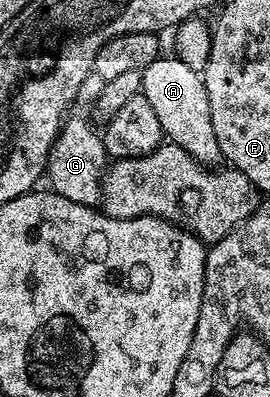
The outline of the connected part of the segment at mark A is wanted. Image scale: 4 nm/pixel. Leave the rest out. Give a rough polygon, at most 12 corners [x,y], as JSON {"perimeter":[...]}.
{"perimeter":[[164,54],[140,87],[171,143],[224,160],[201,73]]}

